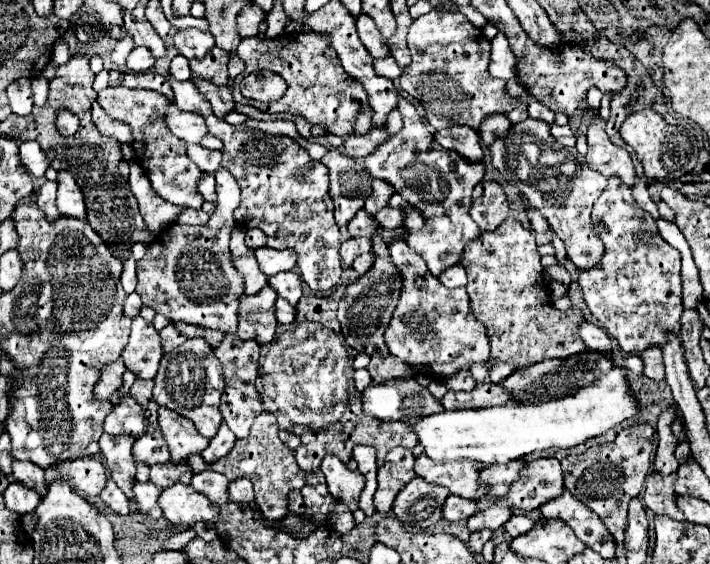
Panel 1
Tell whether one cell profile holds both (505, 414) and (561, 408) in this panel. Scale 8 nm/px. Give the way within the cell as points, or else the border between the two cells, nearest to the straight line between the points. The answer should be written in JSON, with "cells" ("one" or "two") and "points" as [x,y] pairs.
{"cells":"one","points":[[534,423]]}

